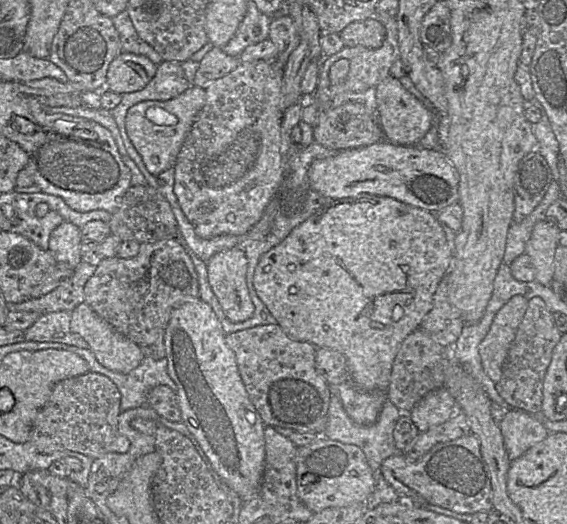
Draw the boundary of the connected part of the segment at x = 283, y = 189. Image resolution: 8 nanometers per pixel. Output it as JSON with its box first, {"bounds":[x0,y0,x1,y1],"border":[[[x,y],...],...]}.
{"bounds":[242,120,342,289],"border":[[[302,120],[293,127],[292,133],[293,141],[300,143],[300,146],[304,148],[293,158],[293,161],[290,161],[290,168],[287,172],[284,172],[284,178],[274,196],[278,201],[278,209],[272,228],[264,239],[255,242],[244,242],[242,244],[248,261],[246,283],[249,289],[254,288],[252,285],[254,272],[261,257],[281,243],[296,226],[307,220],[324,203],[325,198],[313,190],[309,183],[308,170],[312,162],[317,159],[333,156],[337,152],[342,151],[331,150],[315,142],[313,139],[313,126],[306,124]]]}

